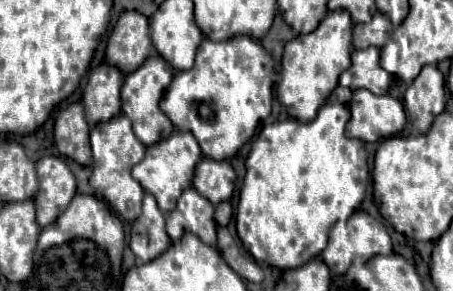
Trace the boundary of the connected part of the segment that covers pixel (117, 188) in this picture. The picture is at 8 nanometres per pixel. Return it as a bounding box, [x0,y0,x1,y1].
[90,113,146,221]

